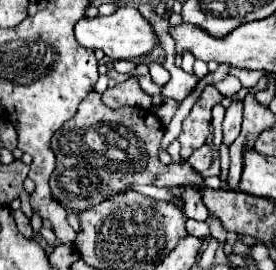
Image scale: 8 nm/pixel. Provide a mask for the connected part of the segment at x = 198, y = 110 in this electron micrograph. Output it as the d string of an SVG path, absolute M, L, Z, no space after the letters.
M205 86L199 100L191 108L189 116L183 120L183 132L179 134L181 142L181 160L187 160L193 150L201 148L211 132L211 108L221 102L223 96L215 86Z

